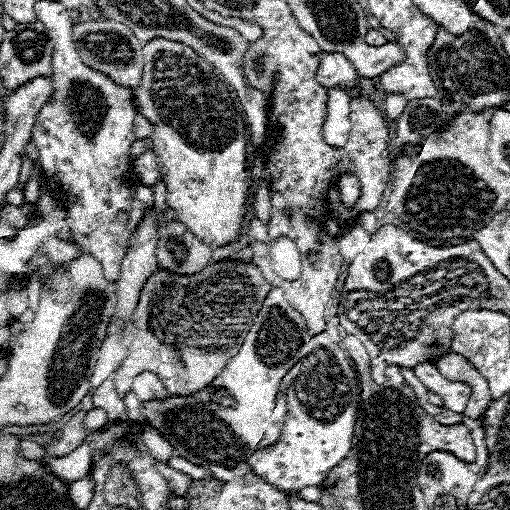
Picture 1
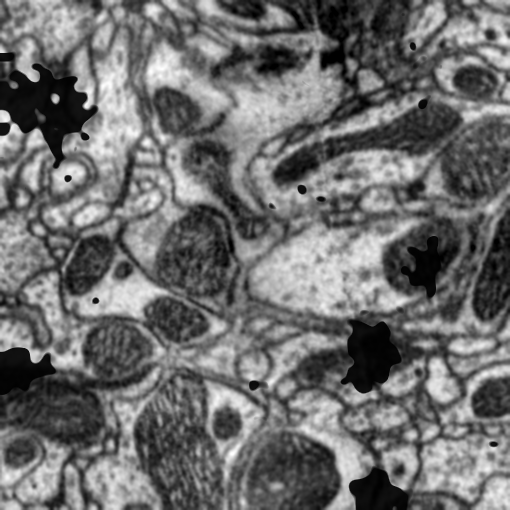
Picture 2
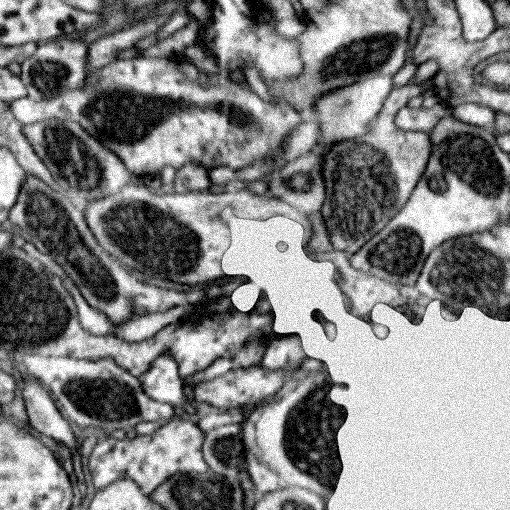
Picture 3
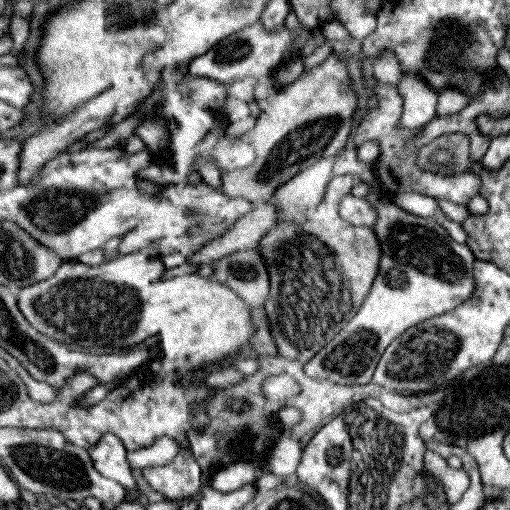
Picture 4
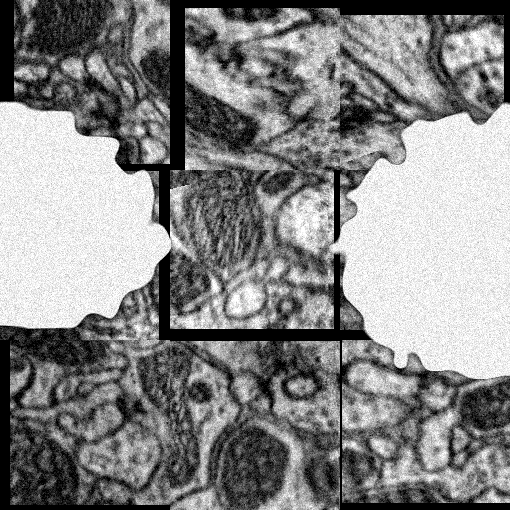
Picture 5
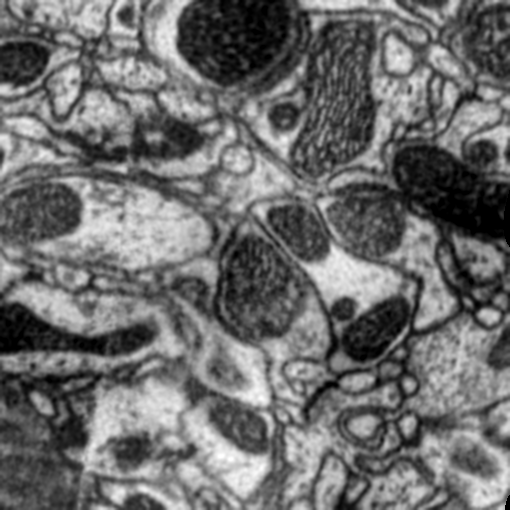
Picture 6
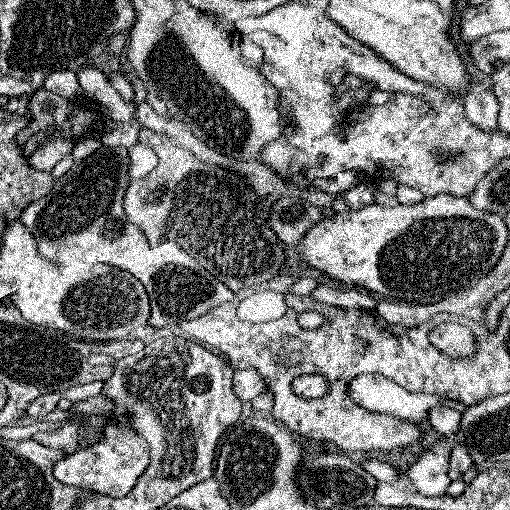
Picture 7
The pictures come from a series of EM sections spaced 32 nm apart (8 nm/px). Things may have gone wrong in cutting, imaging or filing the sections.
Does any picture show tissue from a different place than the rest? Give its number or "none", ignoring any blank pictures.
none

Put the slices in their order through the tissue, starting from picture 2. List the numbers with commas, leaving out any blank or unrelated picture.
2, 6, 3, 4, 1, 5, 7

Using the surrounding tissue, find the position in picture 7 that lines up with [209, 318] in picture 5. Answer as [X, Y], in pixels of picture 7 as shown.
[218, 320]

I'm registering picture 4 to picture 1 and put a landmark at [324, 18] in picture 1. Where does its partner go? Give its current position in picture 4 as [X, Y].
[57, 458]

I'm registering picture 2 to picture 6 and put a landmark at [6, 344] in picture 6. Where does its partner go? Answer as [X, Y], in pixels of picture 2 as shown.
[420, 116]

